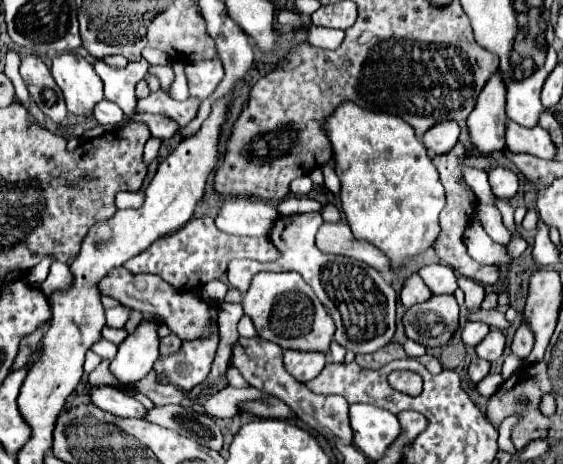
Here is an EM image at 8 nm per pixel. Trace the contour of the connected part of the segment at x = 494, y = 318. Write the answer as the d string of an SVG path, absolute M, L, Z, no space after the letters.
M479 309L479 311L475 311L475 313L469 313L467 317L469 317L471 321L483 321L483 323L487 323L487 325L491 325L491 327L497 327L497 329L500 330L506 330L511 326L511 323L505 318L505 315L503 315L501 311L497 311L497 309L489 309L489 311Z

